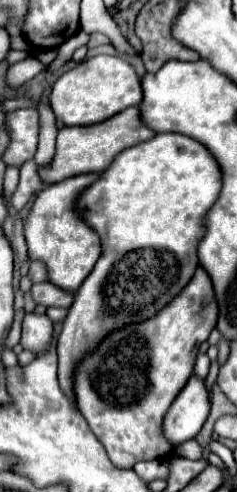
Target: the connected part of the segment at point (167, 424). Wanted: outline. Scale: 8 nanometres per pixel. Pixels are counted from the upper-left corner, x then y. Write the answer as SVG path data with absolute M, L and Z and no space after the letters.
M192 376L182 392L176 396L172 408L164 418L164 434L166 438L178 446L180 442L192 440L210 414L208 390L202 378Z

